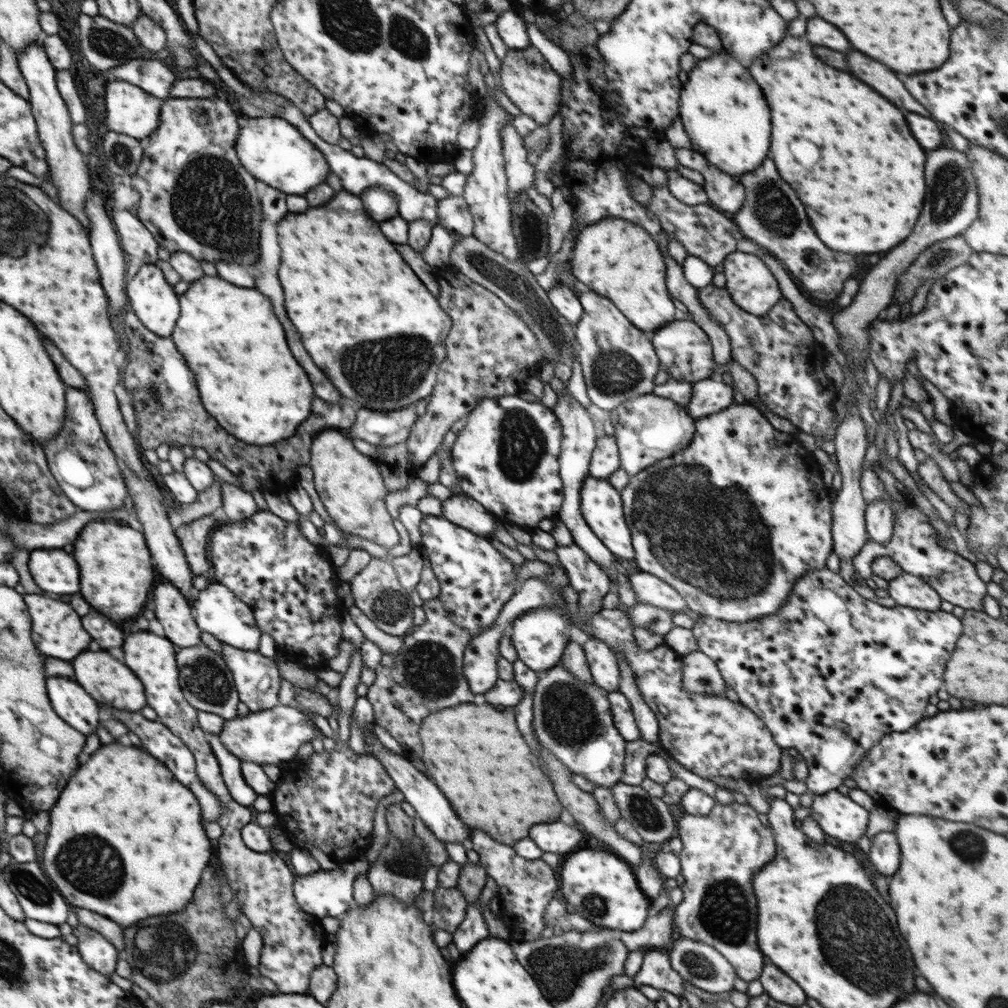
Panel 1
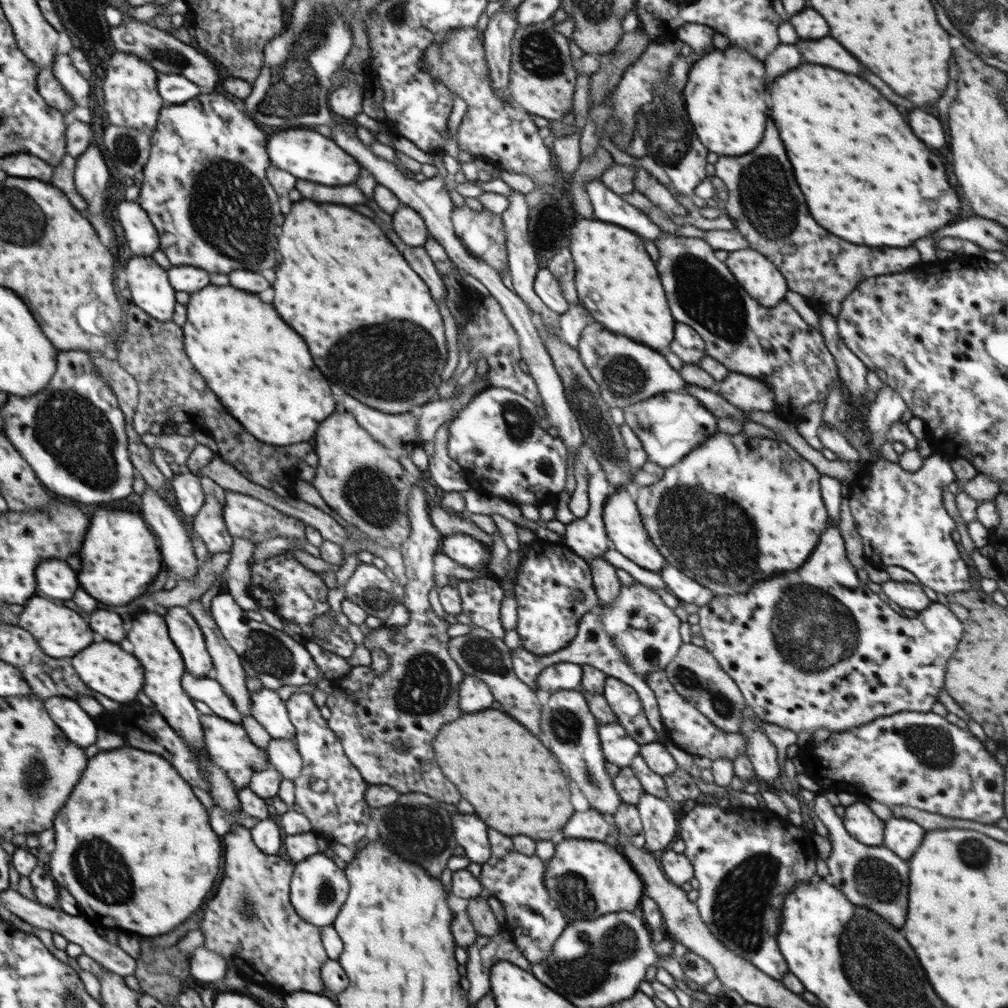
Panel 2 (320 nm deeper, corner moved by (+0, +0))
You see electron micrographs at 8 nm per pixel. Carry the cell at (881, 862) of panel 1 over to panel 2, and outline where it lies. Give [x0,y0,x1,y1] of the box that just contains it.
[883,816,927,860]

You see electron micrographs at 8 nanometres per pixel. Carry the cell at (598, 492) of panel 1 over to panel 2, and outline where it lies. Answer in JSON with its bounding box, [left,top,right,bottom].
[602,486,666,573]

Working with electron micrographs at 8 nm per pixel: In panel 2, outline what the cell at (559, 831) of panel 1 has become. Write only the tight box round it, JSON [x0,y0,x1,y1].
[564,809,620,848]

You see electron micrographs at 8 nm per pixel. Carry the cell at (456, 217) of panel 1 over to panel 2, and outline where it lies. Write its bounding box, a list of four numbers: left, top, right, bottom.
[451,205,509,274]

